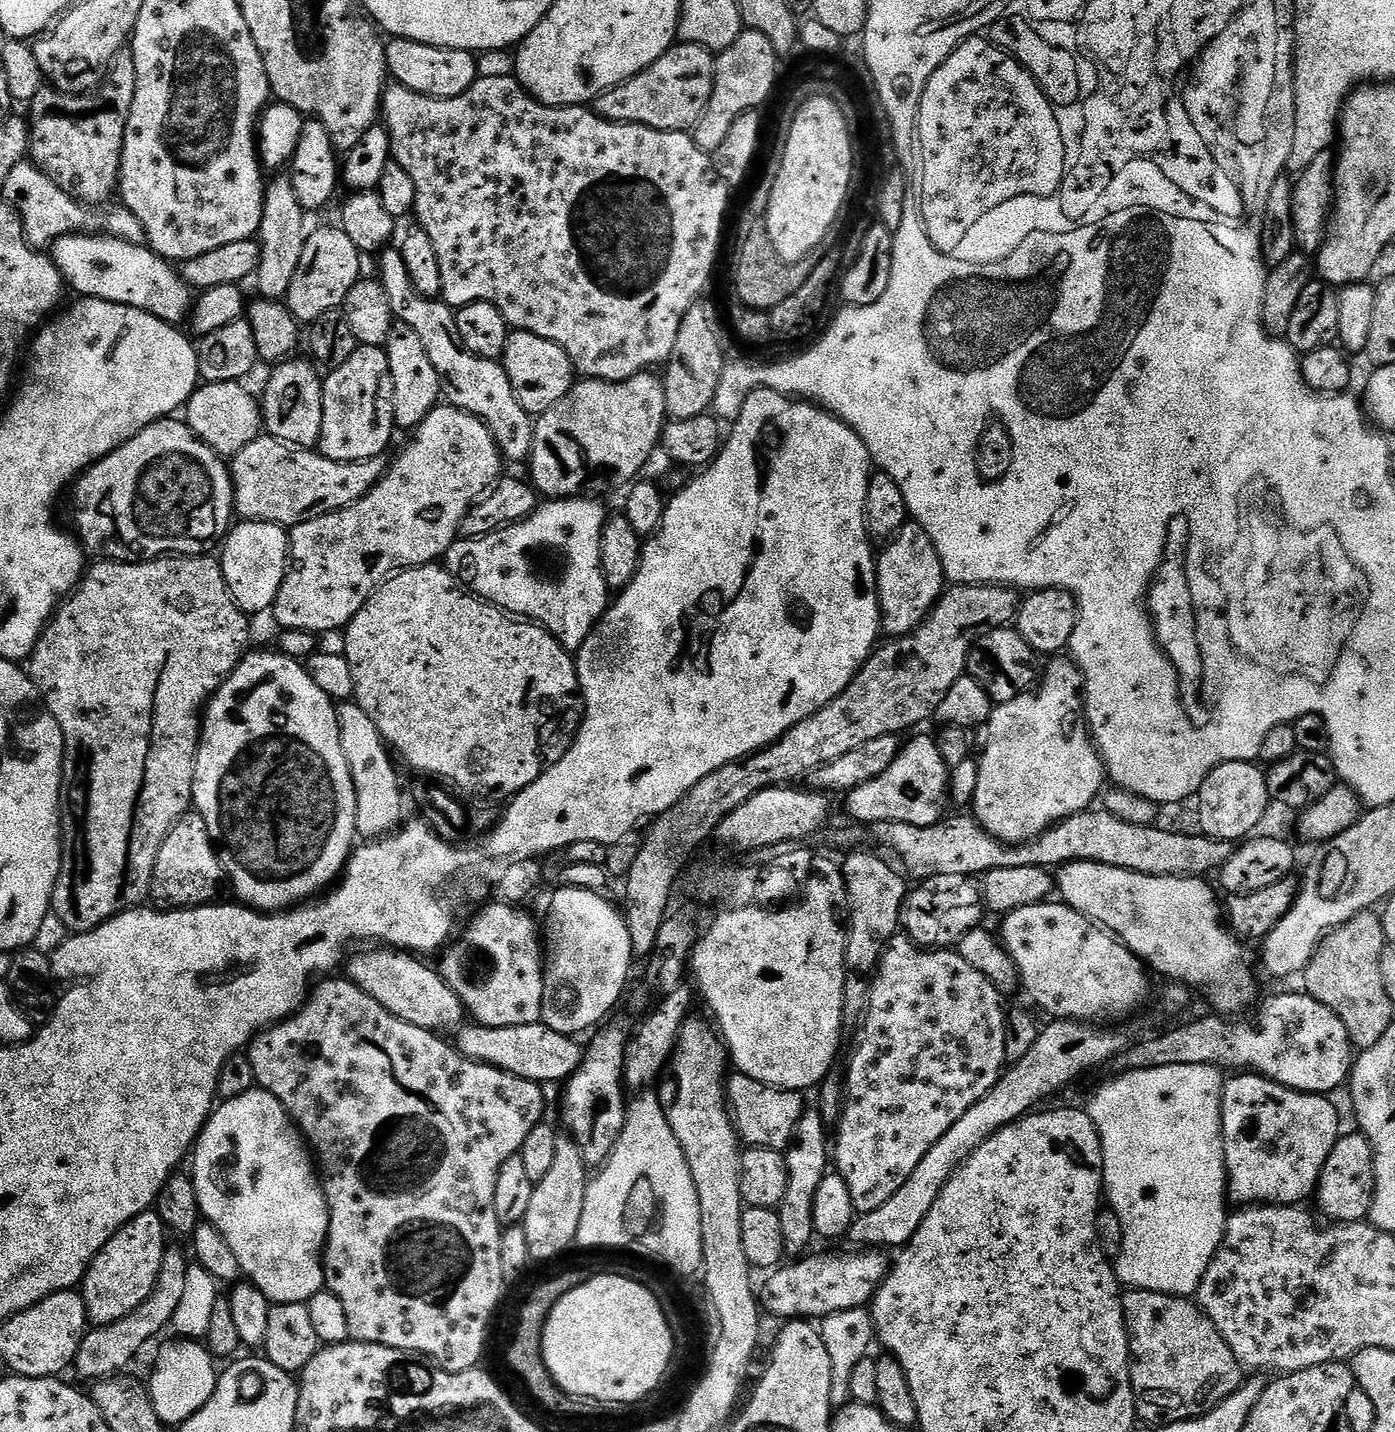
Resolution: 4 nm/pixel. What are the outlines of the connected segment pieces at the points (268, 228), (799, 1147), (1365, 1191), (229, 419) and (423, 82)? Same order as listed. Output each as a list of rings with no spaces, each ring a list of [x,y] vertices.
[[[276,174],[276,176],[267,181],[264,189],[264,209],[262,210],[262,222],[258,239],[260,242],[260,264],[256,268],[254,283],[261,297],[265,300],[283,301],[287,297],[290,290],[290,282],[294,282],[294,273],[298,271],[298,262],[302,262],[302,250],[308,241],[309,229],[304,228],[304,216],[306,210],[302,206],[302,202],[298,202],[298,198],[294,195],[294,186],[292,185],[292,177],[288,174]]]
[[[806,1110],[792,1134],[792,1142],[784,1152],[786,1162],[786,1194],[782,1198],[780,1207],[780,1221],[782,1222],[782,1242],[784,1251],[789,1257],[800,1258],[809,1251],[812,1240],[816,1236],[814,1230],[814,1194],[818,1192],[818,1185],[822,1178],[830,1172],[830,1128],[819,1111]]]
[[[1359,1130],[1345,1131],[1336,1141],[1334,1150],[1330,1150],[1330,1158],[1326,1158],[1320,1184],[1314,1193],[1314,1201],[1316,1200],[1317,1206],[1320,1207],[1319,1215],[1328,1219],[1325,1221],[1337,1224],[1358,1224],[1367,1221],[1375,1181],[1370,1142]]]
[[[240,382],[201,383],[186,405],[189,430],[206,446],[225,458],[236,456],[262,435],[262,408]]]
[[[392,38],[387,41],[384,53],[388,63],[389,77],[395,83],[406,86],[423,96],[453,100],[458,94],[470,90],[470,86],[478,79],[476,56],[466,50],[435,48],[432,44]]]

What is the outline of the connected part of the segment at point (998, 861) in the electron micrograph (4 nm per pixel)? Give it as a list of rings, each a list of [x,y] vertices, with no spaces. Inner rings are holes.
[[[1089,810],[1074,814],[1058,822],[1054,827],[1047,828],[1041,836],[1027,840],[1024,844],[1003,844],[1001,840],[991,836],[971,814],[949,815],[934,826],[910,826],[906,822],[878,824],[875,825],[874,832],[886,847],[892,848],[893,854],[891,855],[898,861],[899,867],[909,877],[912,875],[916,882],[938,878],[939,875],[952,874],[980,878],[985,872],[1006,866],[1038,866],[1056,870],[1074,862],[1094,862],[1151,876],[1199,876],[1204,878],[1209,875],[1207,872],[1219,873],[1220,867],[1231,858],[1234,851],[1234,844],[1230,841],[1212,840],[1201,834],[1191,836],[1188,832],[1167,832],[1164,828],[1151,828],[1148,824],[1131,824],[1130,821],[1123,820],[1122,817],[1115,816],[1112,812],[1096,811]]]

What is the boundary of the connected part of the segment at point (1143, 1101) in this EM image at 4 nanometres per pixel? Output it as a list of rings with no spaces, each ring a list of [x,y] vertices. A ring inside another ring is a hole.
[[[1203,1064],[1202,1066],[1162,1066],[1161,1068],[1151,1068],[1150,1070],[1134,1070],[1133,1072],[1121,1072],[1113,1075],[1113,1080],[1108,1080],[1096,1093],[1092,1096],[1092,1101],[1086,1105],[1088,1117],[1094,1122],[1094,1126],[1100,1135],[1102,1142],[1102,1162],[1104,1163],[1104,1190],[1103,1195],[1110,1203],[1111,1211],[1118,1214],[1118,1218],[1122,1222],[1122,1250],[1118,1257],[1118,1278],[1125,1289],[1141,1288],[1142,1290],[1150,1290],[1158,1294],[1170,1294],[1171,1296],[1183,1296],[1185,1298],[1195,1297],[1198,1286],[1202,1282],[1202,1278],[1206,1274],[1206,1270],[1210,1266],[1210,1262],[1214,1258],[1214,1254],[1222,1246],[1224,1241],[1224,1231],[1228,1225],[1228,1217],[1230,1215],[1228,1196],[1228,1171],[1226,1170],[1226,1158],[1224,1157],[1224,1127],[1222,1126],[1222,1094],[1224,1093],[1225,1073],[1221,1069],[1216,1068],[1213,1064]]]

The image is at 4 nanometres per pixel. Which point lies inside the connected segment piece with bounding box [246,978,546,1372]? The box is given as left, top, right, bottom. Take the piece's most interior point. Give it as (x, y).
(408, 1134)

